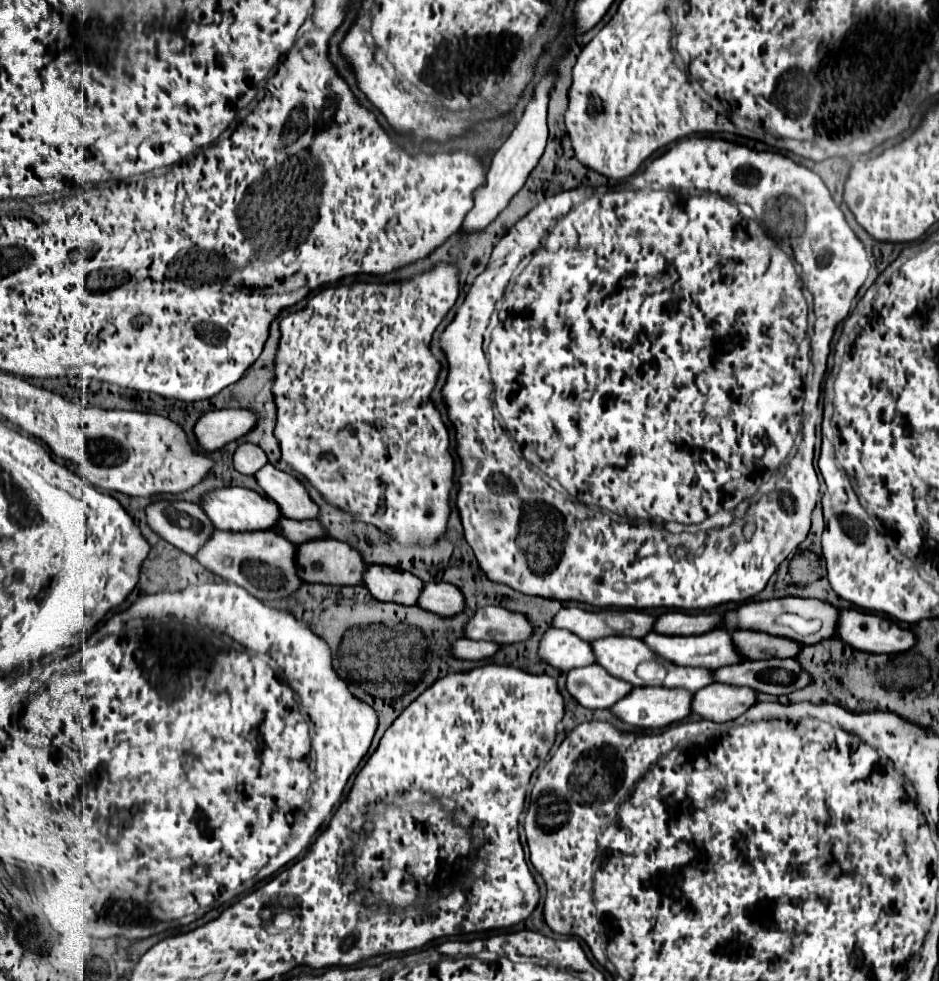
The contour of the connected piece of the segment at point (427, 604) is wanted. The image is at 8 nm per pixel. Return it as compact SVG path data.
M428 582L420 594L418 604L420 608L430 610L442 618L460 614L466 608L462 592L446 582Z

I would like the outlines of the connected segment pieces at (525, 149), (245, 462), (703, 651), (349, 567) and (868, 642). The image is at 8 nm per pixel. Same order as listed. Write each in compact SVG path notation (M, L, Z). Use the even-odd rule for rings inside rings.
M552 74L546 76L546 78L542 78L542 82L536 86L534 100L526 106L526 112L524 112L522 120L512 130L512 134L502 144L502 148L494 154L494 158L490 162L490 168L486 172L486 182L478 188L478 192L474 192L474 208L466 214L466 220L462 224L462 232L464 234L480 232L490 222L494 222L494 218L510 204L512 196L524 186L528 174L538 164L538 160L540 160L540 156L544 152L544 146L546 146L546 138L548 138L546 108L548 108L548 90L550 90L552 82L554 82Z
M240 444L238 450L234 452L234 468L240 472L240 474L246 474L246 476L254 476L262 466L268 464L268 458L266 458L266 452L256 446L256 444Z
M712 630L700 636L666 636L658 632L650 632L644 642L648 644L650 650L660 654L662 658L678 664L678 666L702 666L710 670L718 670L718 666L732 666L744 660L744 656L736 650L730 632L726 630Z
M324 538L298 546L298 576L304 582L328 584L328 586L358 586L362 584L364 570L366 570L366 562L358 554L358 550L346 546L346 542Z
M840 610L838 638L856 650L872 654L906 652L916 644L914 632L898 628L886 616L866 614L858 610Z

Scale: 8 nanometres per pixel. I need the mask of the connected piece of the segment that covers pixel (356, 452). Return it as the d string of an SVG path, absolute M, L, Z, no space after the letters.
M438 264L434 270L416 276L402 284L354 284L354 286L332 286L310 298L308 306L300 312L288 314L280 320L280 348L276 356L276 380L272 392L278 406L278 424L276 438L282 446L282 458L296 472L308 478L308 482L320 490L320 494L340 510L348 512L354 520L376 526L378 530L394 536L402 544L432 544L446 532L446 522L450 514L448 494L452 488L454 460L448 451L448 430L430 402L430 392L436 384L440 364L430 352L430 340L436 326L442 322L458 298L458 268L454 264Z

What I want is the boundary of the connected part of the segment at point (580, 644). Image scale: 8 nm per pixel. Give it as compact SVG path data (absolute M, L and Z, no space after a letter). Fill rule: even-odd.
M550 628L540 642L540 656L554 668L568 672L572 668L596 664L590 642L584 642L570 630Z

